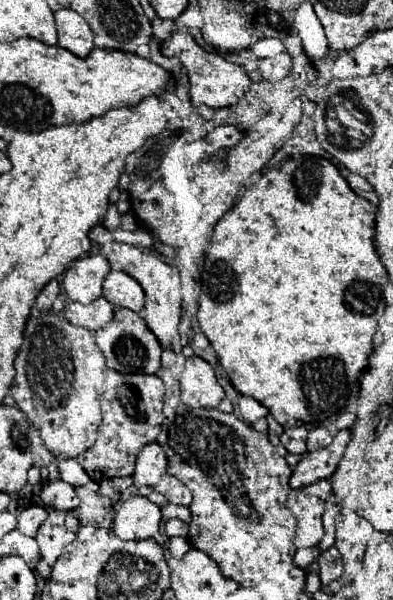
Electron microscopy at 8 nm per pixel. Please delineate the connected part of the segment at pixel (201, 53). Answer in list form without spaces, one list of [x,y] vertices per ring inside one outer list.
[[[177,29],[171,33],[169,39],[165,39],[159,45],[161,53],[169,59],[175,59],[177,65],[181,65],[187,73],[187,93],[189,93],[189,101],[193,107],[197,105],[209,105],[211,109],[221,109],[221,107],[233,107],[235,103],[239,103],[239,99],[243,97],[243,93],[249,89],[251,81],[245,75],[243,67],[239,67],[239,63],[225,59],[219,53],[209,53],[205,49],[201,49],[195,39]]]

